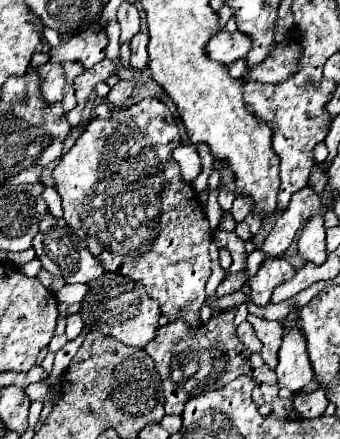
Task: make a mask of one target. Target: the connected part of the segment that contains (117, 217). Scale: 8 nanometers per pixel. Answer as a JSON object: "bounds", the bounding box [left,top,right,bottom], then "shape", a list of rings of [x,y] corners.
{"bounds":[53,98,213,328],"shape":[[[145,98],[129,110],[111,110],[109,120],[93,118],[73,148],[61,156],[53,170],[55,188],[63,202],[63,218],[67,226],[87,244],[87,250],[103,268],[141,282],[151,298],[159,302],[161,314],[173,320],[185,320],[191,328],[199,328],[199,310],[205,304],[205,282],[211,276],[209,244],[213,232],[205,210],[193,190],[179,176],[173,150],[181,144],[173,112],[157,98]]]}

